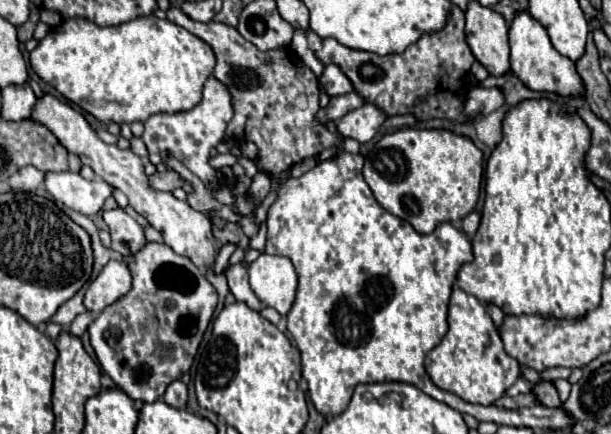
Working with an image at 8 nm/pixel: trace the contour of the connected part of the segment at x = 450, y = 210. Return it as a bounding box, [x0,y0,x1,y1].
[364,128,482,234]

